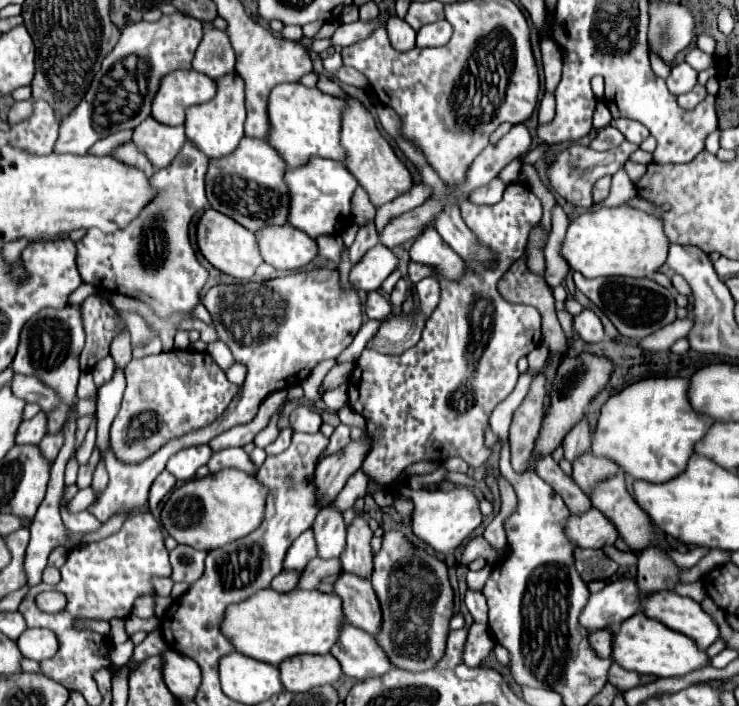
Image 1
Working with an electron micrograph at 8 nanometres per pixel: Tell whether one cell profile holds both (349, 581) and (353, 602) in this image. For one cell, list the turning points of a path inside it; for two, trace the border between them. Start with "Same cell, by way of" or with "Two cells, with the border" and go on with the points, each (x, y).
Same cell, by way of (364, 591)

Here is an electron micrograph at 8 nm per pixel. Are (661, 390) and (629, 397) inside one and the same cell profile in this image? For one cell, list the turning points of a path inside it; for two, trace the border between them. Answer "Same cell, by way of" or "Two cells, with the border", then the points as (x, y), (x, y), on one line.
Same cell, by way of (648, 388)

